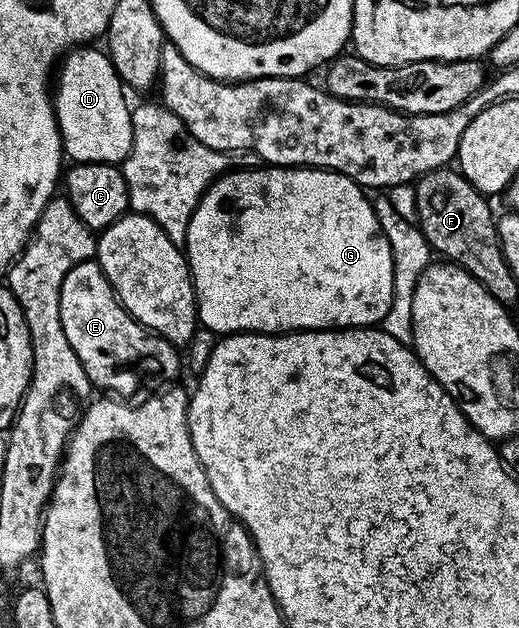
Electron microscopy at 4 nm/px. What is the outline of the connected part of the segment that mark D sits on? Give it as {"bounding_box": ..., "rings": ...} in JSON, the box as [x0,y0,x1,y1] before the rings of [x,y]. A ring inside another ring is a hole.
{"bounding_box":[54,49,131,165],"rings":[[[73,49],[64,59],[64,66],[54,94],[55,116],[64,141],[64,152],[71,161],[87,164],[121,165],[131,152],[131,105],[128,106],[124,85],[101,49]]]}

